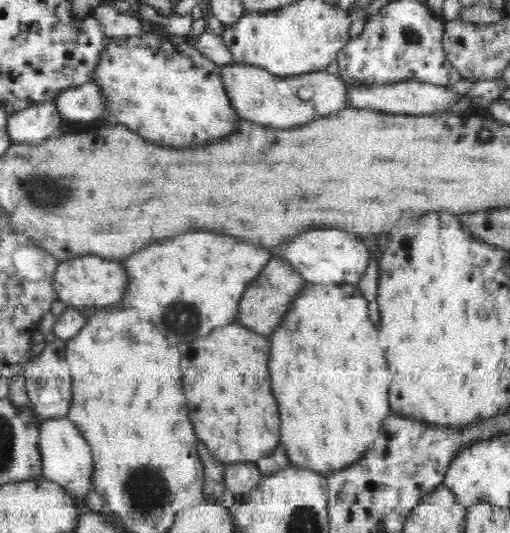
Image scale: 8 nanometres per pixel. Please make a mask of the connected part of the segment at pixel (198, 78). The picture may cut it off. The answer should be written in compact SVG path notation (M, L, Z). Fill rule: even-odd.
M152 33L112 38L102 51L102 59L92 80L103 87L108 98L108 113L103 118L106 123L126 124L138 135L144 135L144 139L162 147L200 147L226 139L242 121L242 116L232 106L219 69L218 64L188 42L162 41L162 37Z

